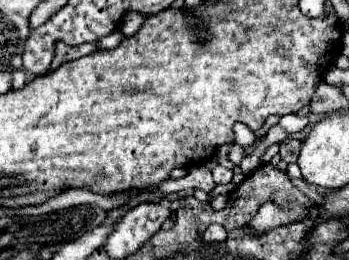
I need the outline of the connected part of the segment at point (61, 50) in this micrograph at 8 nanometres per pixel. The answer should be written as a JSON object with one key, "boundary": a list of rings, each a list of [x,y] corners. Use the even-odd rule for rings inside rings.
{"boundary":[[[90,42],[90,44],[82,44],[82,46],[66,46],[66,44],[56,44],[56,56],[54,56],[54,62],[50,66],[50,70],[54,70],[56,66],[60,66],[62,62],[66,60],[74,60],[74,58],[80,58],[80,56],[86,56],[90,52],[96,52],[98,50],[98,44],[96,42]]]}

